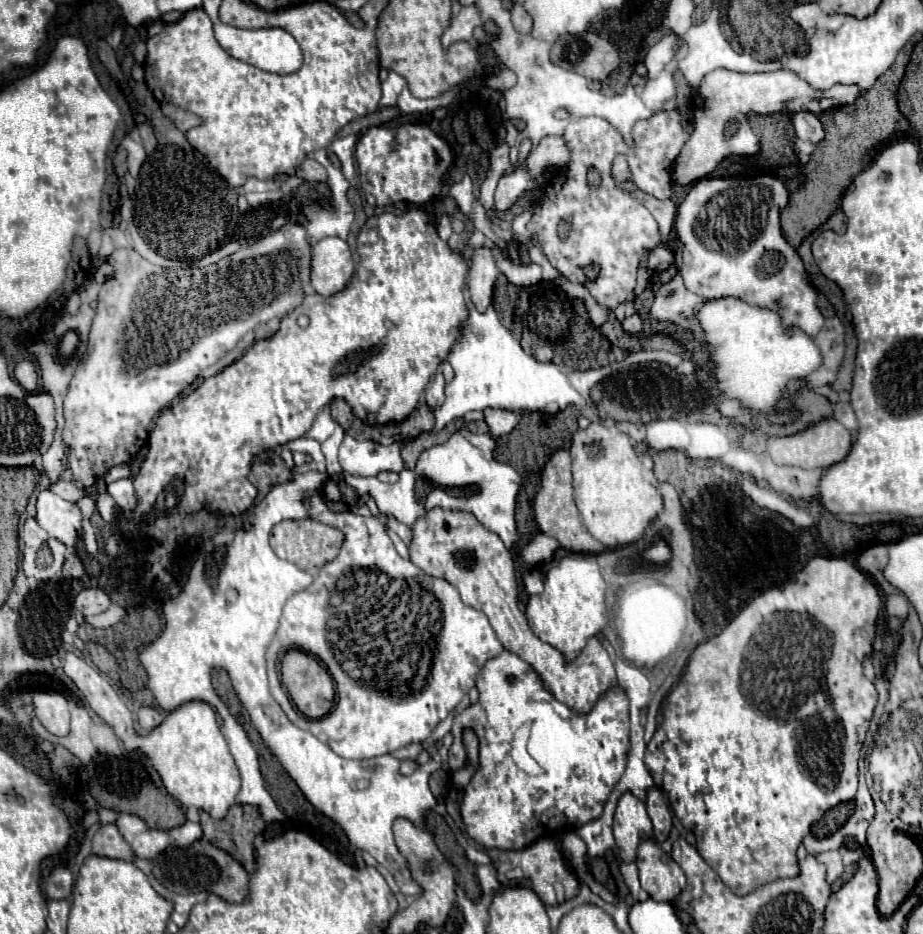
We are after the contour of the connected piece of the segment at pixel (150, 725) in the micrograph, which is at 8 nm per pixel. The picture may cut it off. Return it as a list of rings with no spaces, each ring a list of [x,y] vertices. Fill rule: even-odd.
[[[139,708],[137,710],[137,720],[139,720],[139,724],[141,724],[141,728],[143,730],[153,730],[153,728],[157,728],[161,722],[163,722],[163,716],[165,714],[161,714],[159,710],[155,710],[155,708]]]

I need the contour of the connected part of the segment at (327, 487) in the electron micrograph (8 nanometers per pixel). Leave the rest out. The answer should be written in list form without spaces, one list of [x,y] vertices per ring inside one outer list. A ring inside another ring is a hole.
[[[327,480],[327,482],[321,486],[321,492],[323,492],[323,496],[325,496],[327,500],[333,500],[333,502],[337,502],[337,500],[341,498],[341,492],[339,492],[339,488],[337,488],[337,484],[335,484],[333,480]]]

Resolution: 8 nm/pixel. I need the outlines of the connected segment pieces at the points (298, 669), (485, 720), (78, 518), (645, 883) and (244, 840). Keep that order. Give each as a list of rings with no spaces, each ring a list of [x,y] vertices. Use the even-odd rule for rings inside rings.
[[[289,650],[281,664],[283,684],[297,708],[309,718],[323,718],[333,708],[335,686],[329,672],[307,652]]]
[[[503,650],[497,658],[489,660],[483,666],[481,674],[477,676],[477,690],[479,700],[455,716],[451,730],[451,734],[455,736],[461,734],[463,728],[473,728],[479,736],[481,764],[475,776],[471,778],[469,786],[465,788],[461,802],[461,818],[467,834],[485,848],[521,850],[543,836],[559,832],[563,826],[565,830],[579,830],[583,824],[599,818],[611,790],[615,788],[625,770],[625,758],[629,752],[629,698],[625,690],[621,686],[605,690],[605,694],[601,694],[601,698],[589,712],[579,714],[573,708],[561,704],[549,690],[545,690],[541,676],[527,662],[523,662],[517,654],[509,650]],[[525,720],[533,722],[529,754],[543,768],[543,774],[539,776],[529,776],[523,770],[519,770],[509,754],[511,734]]]
[[[49,488],[41,490],[37,496],[37,522],[65,546],[77,546],[83,530],[81,508],[63,500]]]
[[[645,840],[639,844],[635,862],[639,868],[641,888],[647,890],[647,894],[653,900],[671,902],[683,892],[685,888],[683,870],[653,840]]]
[[[233,806],[225,820],[213,820],[201,812],[201,826],[205,840],[237,858],[249,874],[255,872],[253,838],[255,832],[261,832],[265,826],[255,806]]]

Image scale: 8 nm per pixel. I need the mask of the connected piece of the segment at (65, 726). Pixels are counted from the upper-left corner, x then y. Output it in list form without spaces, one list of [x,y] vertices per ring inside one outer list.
[[[37,692],[33,696],[35,714],[39,722],[53,734],[63,736],[69,732],[69,706],[67,698],[59,692]]]

